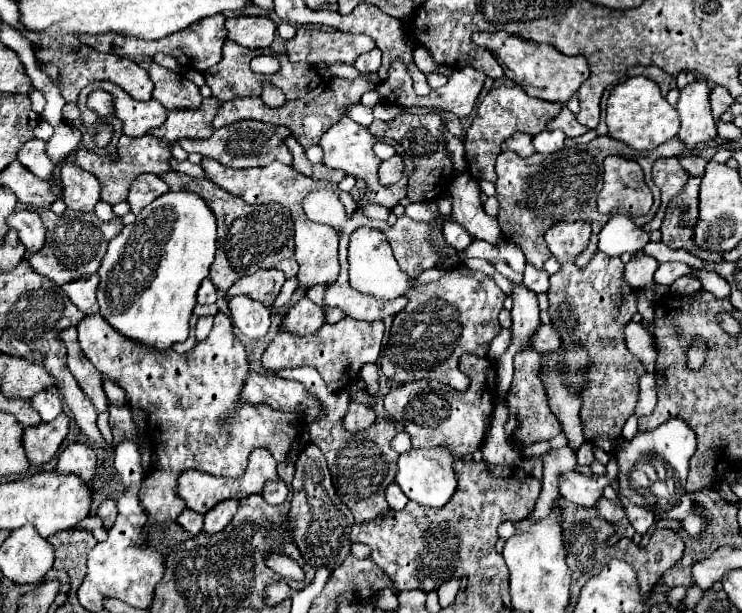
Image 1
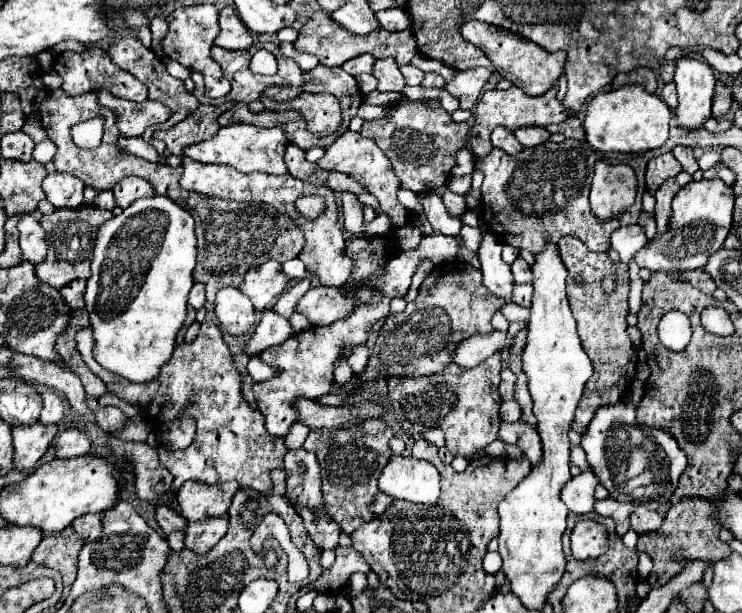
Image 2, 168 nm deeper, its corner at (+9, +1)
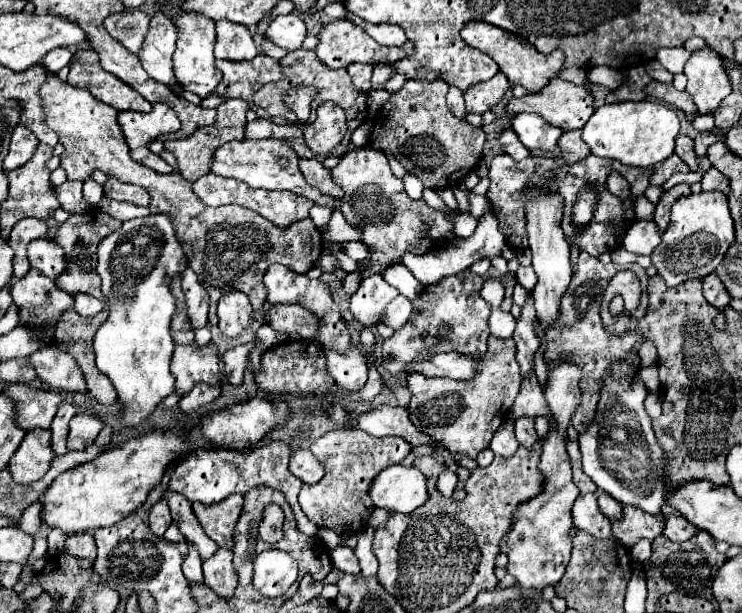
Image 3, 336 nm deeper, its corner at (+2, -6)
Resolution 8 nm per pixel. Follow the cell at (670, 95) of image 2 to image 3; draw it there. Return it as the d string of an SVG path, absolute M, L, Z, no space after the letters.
M695 114L693 128L699 130L699 132L711 132L711 134L717 134L717 136L723 134L721 130L715 128L715 124L713 124L713 116L701 116L701 114Z

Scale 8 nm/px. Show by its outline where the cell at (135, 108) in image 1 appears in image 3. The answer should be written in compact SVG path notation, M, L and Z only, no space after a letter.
M153 104L153 110L147 114L119 112L119 126L125 132L129 148L139 148L147 146L161 134L177 132L181 122L167 104Z

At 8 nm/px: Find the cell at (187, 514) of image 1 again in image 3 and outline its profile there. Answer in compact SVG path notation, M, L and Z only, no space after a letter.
M159 500L157 504L153 504L151 512L149 512L149 528L155 536L163 536L163 532L171 526L173 518L167 506L167 500Z

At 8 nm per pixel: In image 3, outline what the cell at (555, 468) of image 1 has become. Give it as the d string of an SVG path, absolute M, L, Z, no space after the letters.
M529 416L515 420L515 436L517 436L519 444L525 448L531 448L537 442L537 432L535 432L533 424L535 424L535 420Z

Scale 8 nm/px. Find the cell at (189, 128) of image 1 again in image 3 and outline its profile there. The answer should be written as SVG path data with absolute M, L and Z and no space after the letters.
M227 100L223 102L219 108L217 108L217 120L213 126L205 126L205 128L197 128L193 132L193 136L189 138L183 138L183 140L167 140L165 142L165 148L169 152L173 152L173 156L177 158L177 164L179 164L179 172L185 180L189 182L195 182L197 178L201 178L203 174L207 174L211 170L211 160L213 160L213 152L215 148L219 148L221 144L225 142L231 142L231 140L245 140L245 124L247 124L247 114L249 110L249 104L245 100Z

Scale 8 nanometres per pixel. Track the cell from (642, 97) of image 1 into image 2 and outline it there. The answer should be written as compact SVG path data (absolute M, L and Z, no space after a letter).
M624 85L614 91L598 93L586 107L584 131L586 141L598 151L618 151L618 153L644 153L648 149L658 149L668 139L672 111L656 95L648 93L642 85Z

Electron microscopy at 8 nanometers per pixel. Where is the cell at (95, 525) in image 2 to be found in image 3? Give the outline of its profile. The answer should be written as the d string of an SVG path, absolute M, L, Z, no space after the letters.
M89 532L83 534L71 534L69 540L65 542L65 554L75 556L75 558L87 558L87 560L95 560L97 554L97 546L95 540Z

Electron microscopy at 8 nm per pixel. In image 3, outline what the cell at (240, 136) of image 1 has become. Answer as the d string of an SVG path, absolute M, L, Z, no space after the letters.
M243 140L243 142L227 142L215 150L215 158L211 164L211 172L225 176L225 178L235 178L243 180L251 188L267 188L267 190L289 190L299 196L305 196L307 200L319 204L319 206L329 206L335 210L335 198L323 196L317 188L309 186L299 170L299 158L295 156L293 148L285 140Z

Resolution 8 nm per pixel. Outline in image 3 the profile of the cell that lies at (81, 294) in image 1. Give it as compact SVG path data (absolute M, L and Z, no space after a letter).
M77 294L75 296L75 312L81 314L81 316L95 316L103 310L103 302L93 298L93 296L87 296L87 294Z

